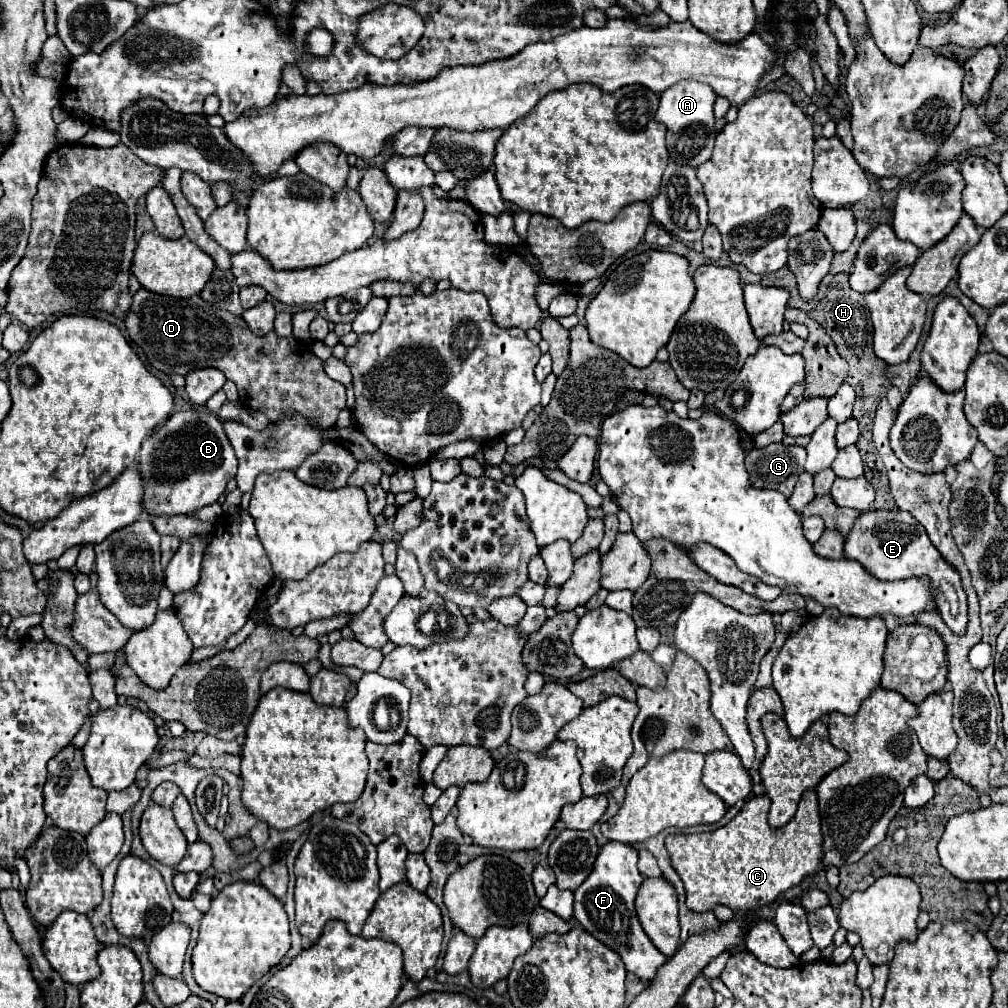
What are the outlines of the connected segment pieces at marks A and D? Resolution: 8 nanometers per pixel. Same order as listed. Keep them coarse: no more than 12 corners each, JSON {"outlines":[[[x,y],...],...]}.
{"outlines":[[[679,82],[661,94],[673,162],[697,168],[717,138],[709,86]],[[133,294],[127,332],[165,374],[217,368],[245,408],[335,426],[345,386],[293,336]]]}

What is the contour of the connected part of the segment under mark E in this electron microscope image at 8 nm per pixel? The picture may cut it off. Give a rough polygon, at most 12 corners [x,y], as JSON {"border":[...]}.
{"border":[[863,512],[845,556],[879,580],[929,576],[939,614],[965,634],[959,574],[905,512]]}

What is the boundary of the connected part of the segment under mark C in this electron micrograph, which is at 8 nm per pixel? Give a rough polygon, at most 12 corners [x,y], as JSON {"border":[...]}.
{"border":[[815,790],[789,824],[753,796],[665,846],[687,908],[759,910],[821,866]]}

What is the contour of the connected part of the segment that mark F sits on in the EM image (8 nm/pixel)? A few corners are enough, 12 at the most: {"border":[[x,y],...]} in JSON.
{"border":[[607,842],[575,890],[577,922],[645,982],[667,962],[635,914],[633,846]]}

